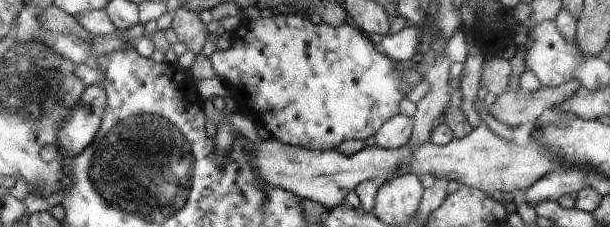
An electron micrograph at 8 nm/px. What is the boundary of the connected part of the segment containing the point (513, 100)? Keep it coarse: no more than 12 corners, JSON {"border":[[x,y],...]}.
{"border":[[577,79],[533,93],[504,92],[489,113],[510,128],[535,124],[573,98]]}

